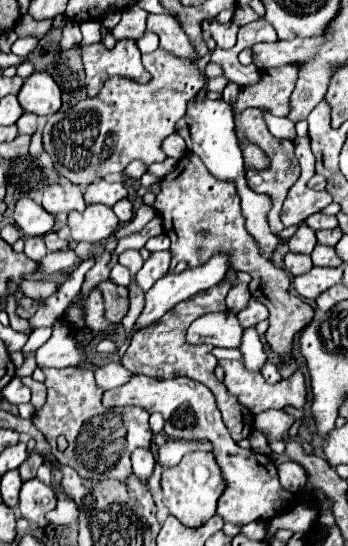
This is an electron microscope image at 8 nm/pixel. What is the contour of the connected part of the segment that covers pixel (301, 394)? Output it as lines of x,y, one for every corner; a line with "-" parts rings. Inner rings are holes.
219,360
219,366
223,368
225,372
225,378
223,378
223,384
227,388
227,392
231,392
243,406
247,406
253,414
257,412
263,412
263,410
269,410
269,408
283,408
287,404
303,410
307,406
307,386
305,386
305,380
303,380
303,374
301,370
297,370
291,378
287,380
281,380
279,384
271,386
263,380
261,374
251,374
243,368
241,360
237,362
231,362
231,360

